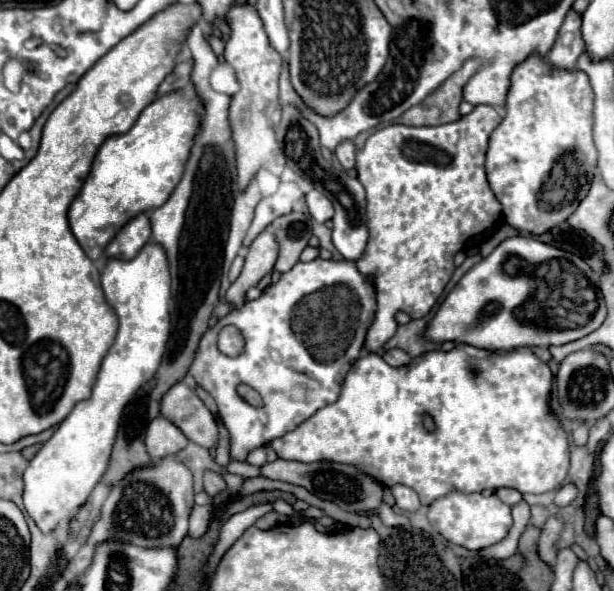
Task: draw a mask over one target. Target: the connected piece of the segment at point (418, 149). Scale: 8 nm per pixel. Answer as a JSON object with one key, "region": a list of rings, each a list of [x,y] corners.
{"region":[[[477,105],[469,115],[459,121],[437,125],[437,127],[407,127],[387,125],[377,129],[357,155],[359,181],[367,193],[367,215],[369,215],[369,243],[367,253],[355,261],[357,269],[373,277],[377,291],[375,321],[367,331],[365,351],[377,353],[385,341],[395,333],[395,313],[405,311],[411,319],[419,319],[431,311],[451,279],[455,265],[453,257],[465,247],[479,247],[485,243],[503,223],[501,205],[489,189],[485,177],[485,153],[491,131],[503,121],[503,111],[491,105]]]}

